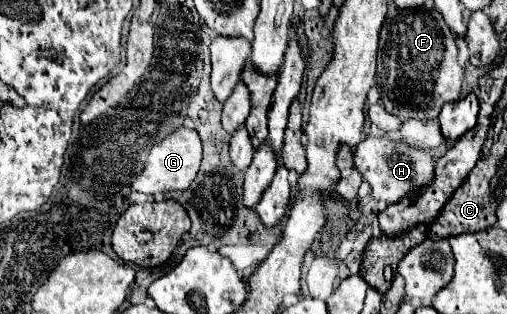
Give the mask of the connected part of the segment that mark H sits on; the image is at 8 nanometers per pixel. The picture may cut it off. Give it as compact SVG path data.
M369 135L361 145L355 147L355 167L363 175L363 179L371 185L373 197L377 201L385 201L387 205L393 205L395 201L401 201L407 193L413 193L415 189L423 189L423 185L431 183L435 161L415 147L409 147L405 141L393 141L387 135Z

